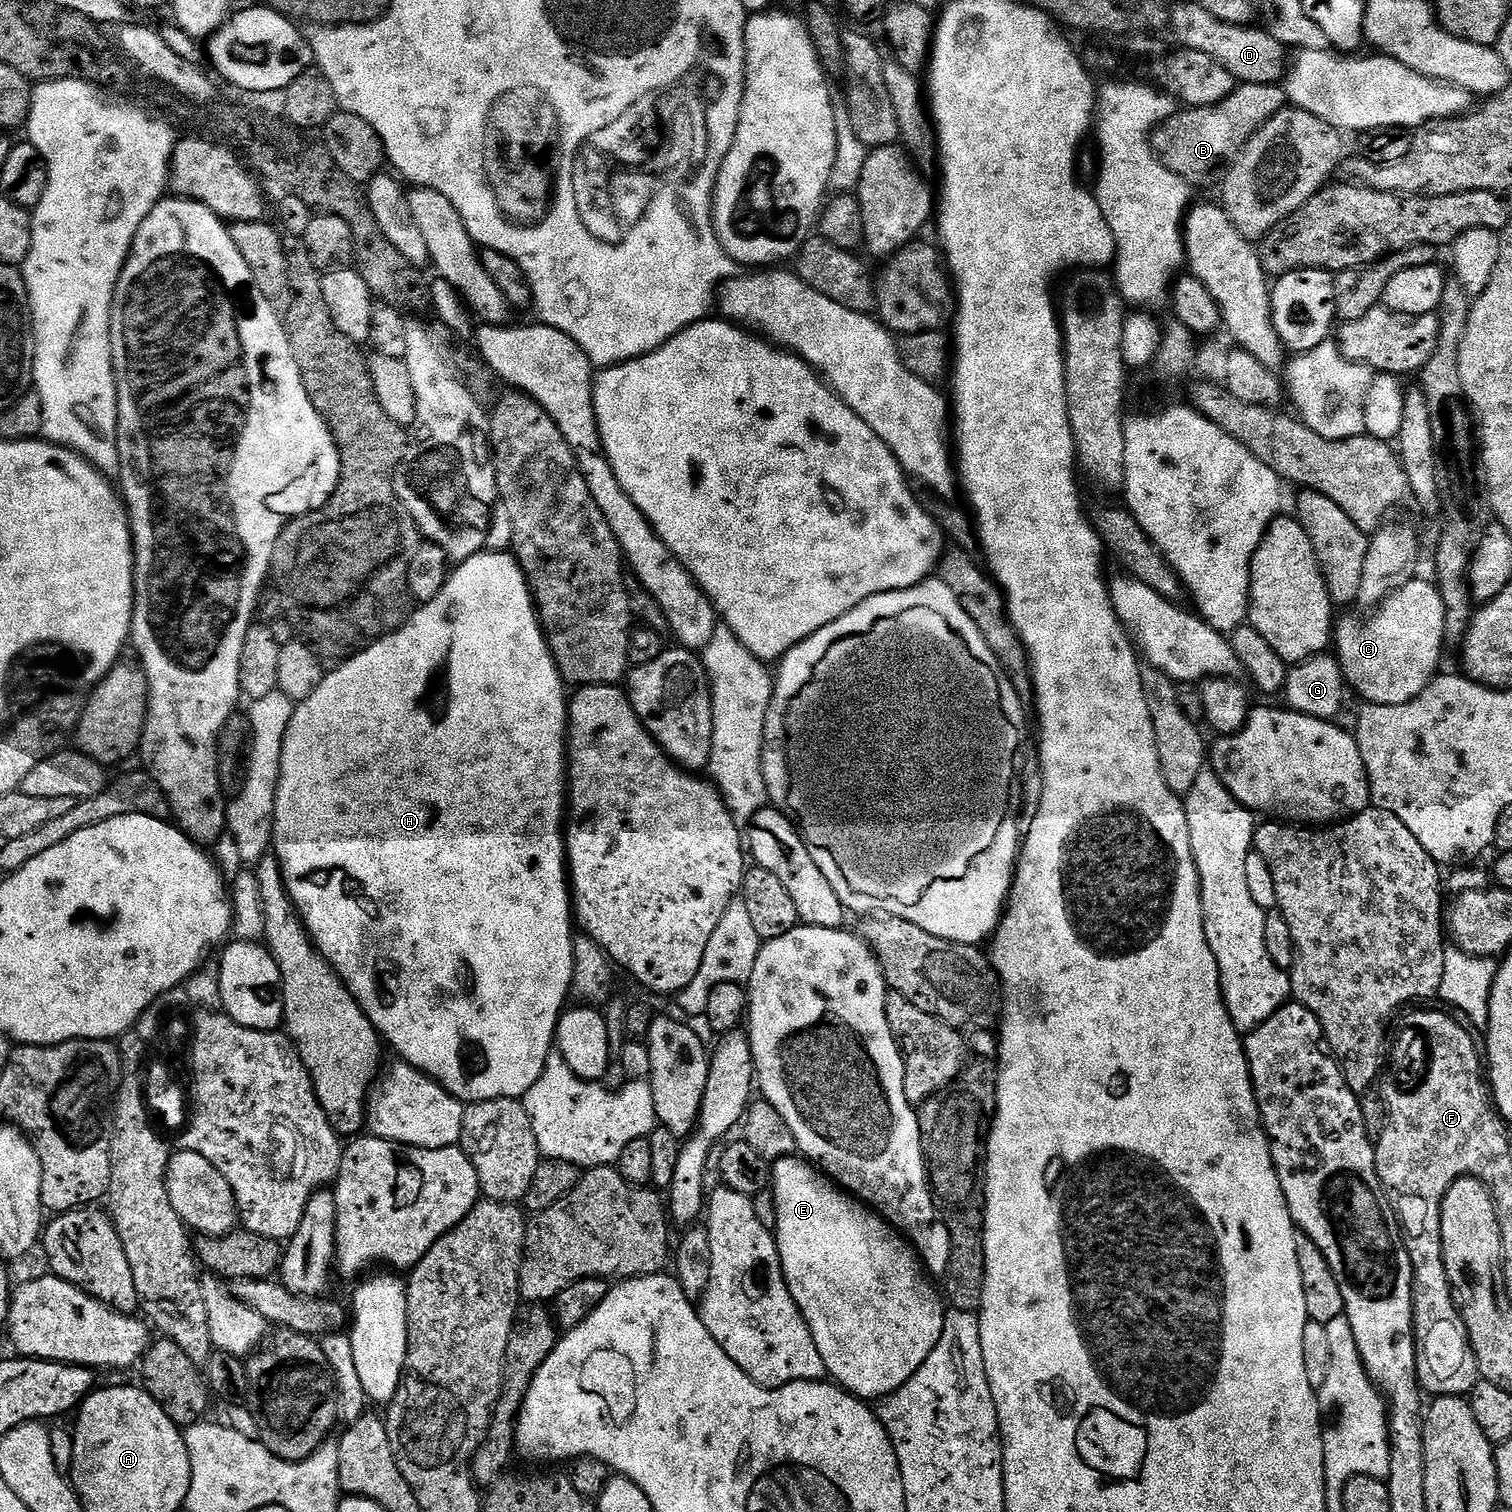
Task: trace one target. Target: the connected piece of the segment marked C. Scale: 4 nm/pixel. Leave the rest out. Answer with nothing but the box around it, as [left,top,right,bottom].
[1334,580,1445,706]

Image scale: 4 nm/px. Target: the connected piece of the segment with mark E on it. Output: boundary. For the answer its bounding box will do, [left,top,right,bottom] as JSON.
[770,1155,946,1401]

